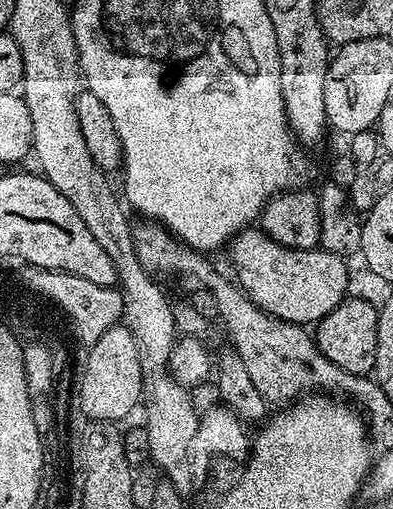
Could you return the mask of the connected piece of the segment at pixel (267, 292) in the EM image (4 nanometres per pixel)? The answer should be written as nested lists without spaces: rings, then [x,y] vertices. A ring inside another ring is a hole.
[[[261,229],[240,231],[228,251],[237,274],[236,286],[255,306],[283,322],[316,325],[350,294],[348,262],[335,253],[284,247]]]

